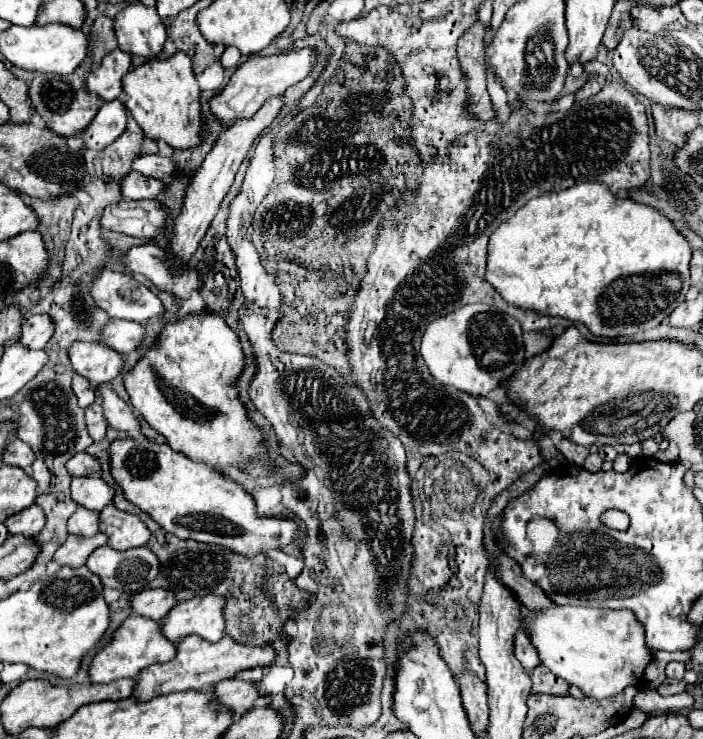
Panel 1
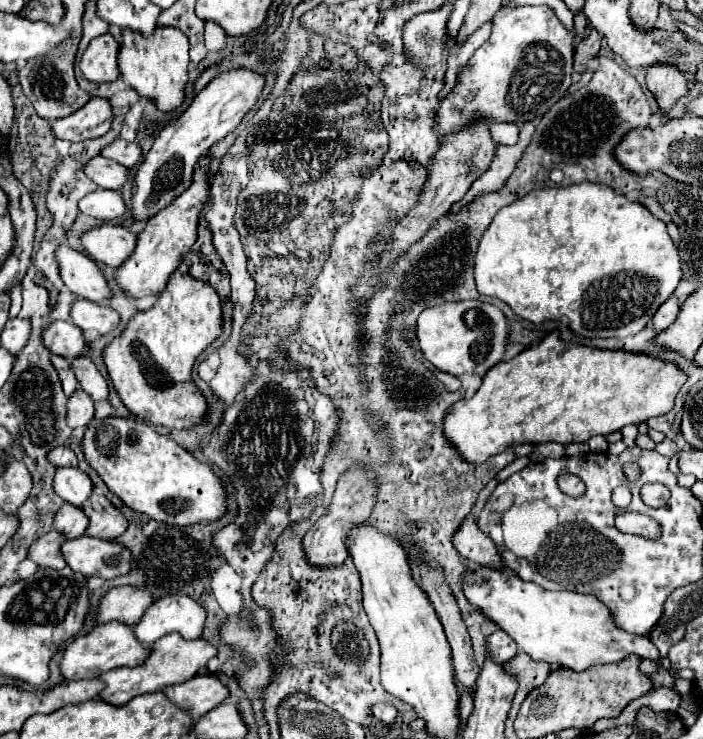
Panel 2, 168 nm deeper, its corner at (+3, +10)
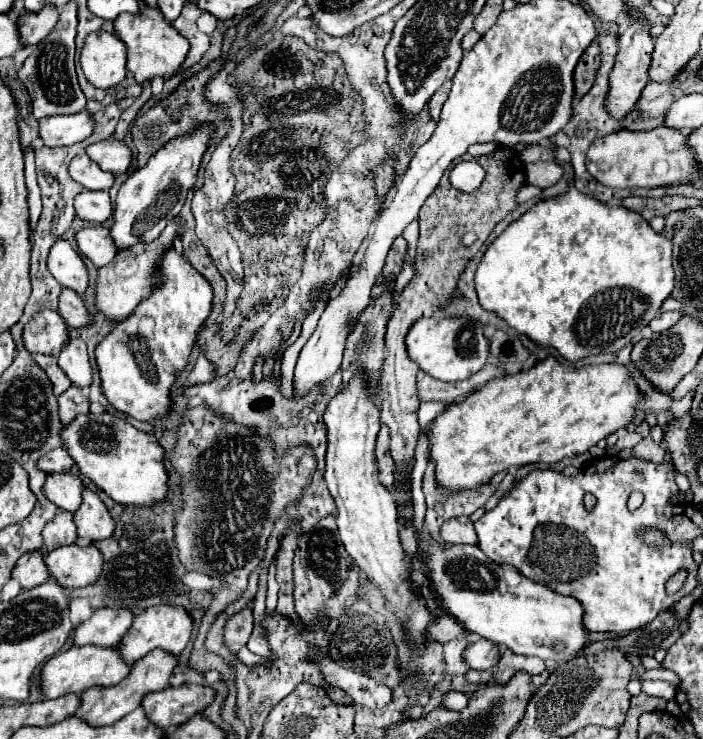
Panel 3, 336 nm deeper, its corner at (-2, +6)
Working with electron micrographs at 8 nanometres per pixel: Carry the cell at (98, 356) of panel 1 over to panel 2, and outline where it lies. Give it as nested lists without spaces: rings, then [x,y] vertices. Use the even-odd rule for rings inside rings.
[[[55,320],[51,322],[43,332],[41,332],[41,340],[45,344],[45,348],[51,354],[59,354],[63,358],[67,358],[69,362],[75,356],[85,354],[85,338],[83,332],[79,328],[75,328],[75,324],[71,322],[63,322],[63,320]]]

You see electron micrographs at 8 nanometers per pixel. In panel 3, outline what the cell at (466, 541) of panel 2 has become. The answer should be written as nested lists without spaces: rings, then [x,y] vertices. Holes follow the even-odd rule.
[[[468,516],[448,520],[442,526],[442,540],[448,544],[478,544],[474,524]]]

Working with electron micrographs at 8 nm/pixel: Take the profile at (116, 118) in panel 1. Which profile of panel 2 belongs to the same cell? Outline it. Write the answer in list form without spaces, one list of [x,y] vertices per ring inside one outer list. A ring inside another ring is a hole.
[[[91,98],[77,112],[53,120],[51,130],[53,136],[67,142],[83,142],[89,138],[99,138],[111,128],[113,112],[111,104],[105,98]]]

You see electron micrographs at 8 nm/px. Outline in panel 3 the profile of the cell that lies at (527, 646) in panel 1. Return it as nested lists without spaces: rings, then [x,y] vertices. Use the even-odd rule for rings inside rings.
[[[478,640],[464,650],[464,660],[474,670],[490,670],[500,662],[500,650],[490,640]]]

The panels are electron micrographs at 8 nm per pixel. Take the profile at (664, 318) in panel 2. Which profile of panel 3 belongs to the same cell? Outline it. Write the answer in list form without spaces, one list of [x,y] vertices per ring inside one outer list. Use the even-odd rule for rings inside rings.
[[[662,312],[660,316],[656,316],[656,318],[650,322],[650,330],[652,330],[652,332],[664,332],[664,330],[672,328],[680,318],[682,318],[680,312]]]

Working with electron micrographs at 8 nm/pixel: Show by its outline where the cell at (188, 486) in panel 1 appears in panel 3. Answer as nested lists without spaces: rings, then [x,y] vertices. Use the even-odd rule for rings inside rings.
[[[104,412],[104,414],[80,414],[72,424],[64,426],[62,440],[66,444],[68,454],[82,470],[82,474],[90,478],[100,490],[104,490],[114,502],[124,506],[154,506],[158,502],[166,502],[168,470],[164,466],[164,448],[158,444],[158,440],[152,434],[134,428],[124,418]]]

